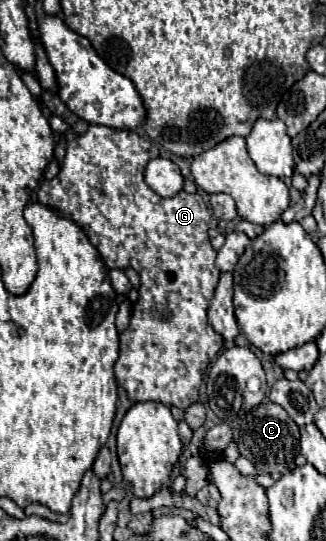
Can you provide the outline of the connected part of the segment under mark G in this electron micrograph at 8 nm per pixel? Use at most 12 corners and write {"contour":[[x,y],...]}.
{"contour":[[69,129],[37,199],[141,279],[115,377],[187,409],[223,337],[199,193],[135,131]]}

